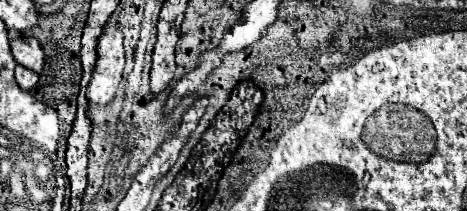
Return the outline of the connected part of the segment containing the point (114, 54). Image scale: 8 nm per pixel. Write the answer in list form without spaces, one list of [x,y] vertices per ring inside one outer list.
[[[106,30],[98,38],[96,66],[92,70],[92,80],[86,88],[86,98],[96,100],[96,104],[108,104],[118,90],[122,70],[124,70],[122,32]]]

